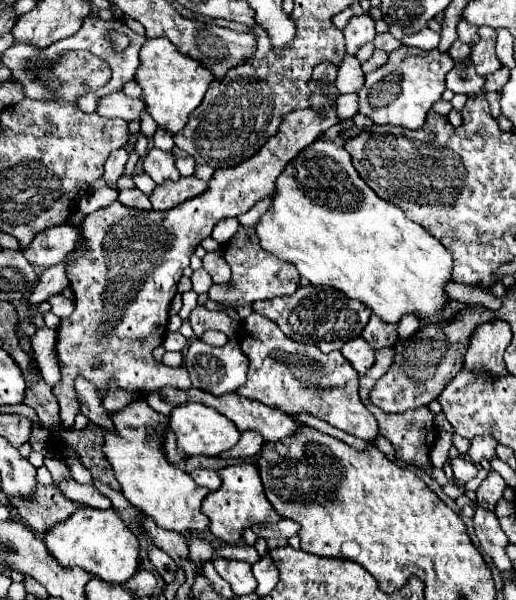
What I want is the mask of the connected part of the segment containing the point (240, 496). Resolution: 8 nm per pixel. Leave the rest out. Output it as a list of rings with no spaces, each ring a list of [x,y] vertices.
[[[242,463],[242,465],[228,465],[218,471],[222,485],[218,491],[212,491],[206,495],[202,503],[202,513],[210,519],[210,531],[222,539],[224,543],[238,543],[244,535],[244,531],[256,523],[274,523],[280,521],[278,513],[272,509],[270,501],[264,495],[258,469],[252,463]]]

